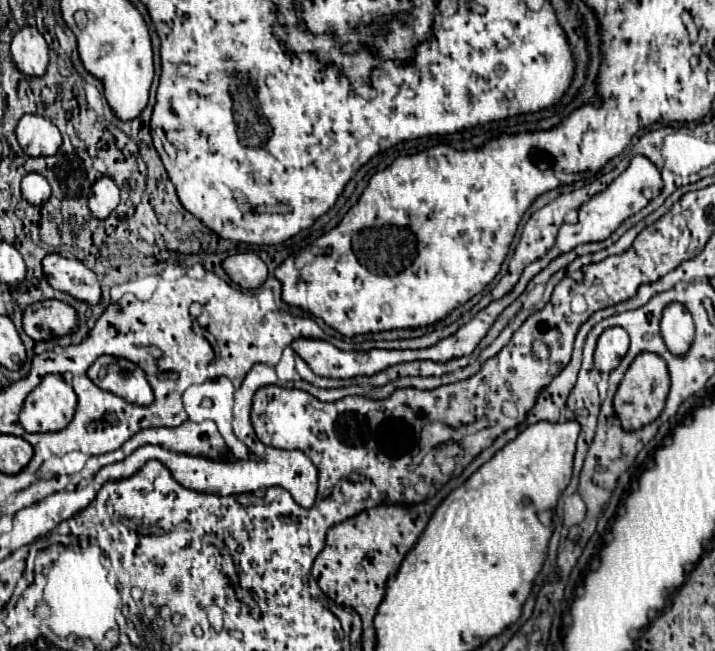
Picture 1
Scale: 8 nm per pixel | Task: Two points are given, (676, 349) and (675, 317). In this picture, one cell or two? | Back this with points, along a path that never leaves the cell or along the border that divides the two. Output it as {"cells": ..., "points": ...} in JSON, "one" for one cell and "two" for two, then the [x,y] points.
{"cells":"one","points":[[680,333]]}

